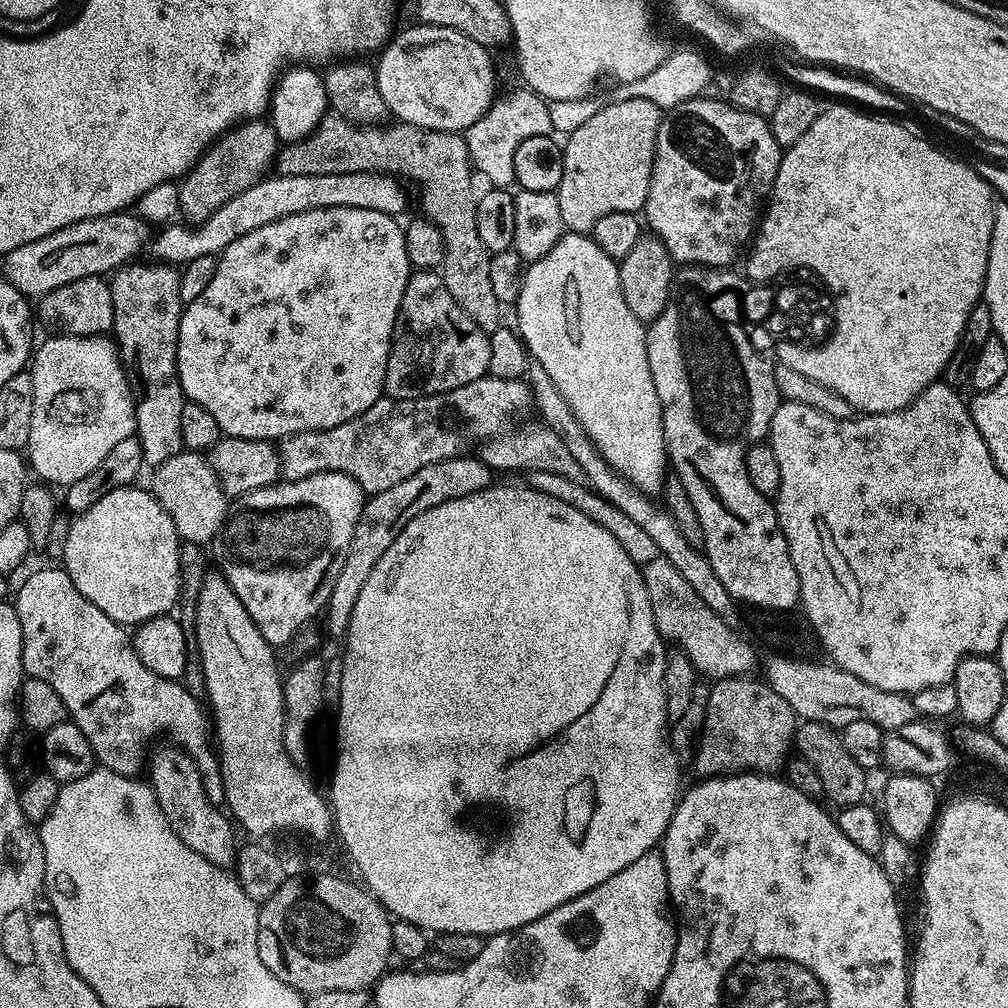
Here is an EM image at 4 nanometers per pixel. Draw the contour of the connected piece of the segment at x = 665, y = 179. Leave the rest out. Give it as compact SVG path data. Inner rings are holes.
M702 95L682 102L661 119L650 194L642 216L647 227L648 224L652 227L649 228L651 235L664 243L677 265L705 264L708 268L726 268L735 265L740 247L744 243L745 247L757 231L762 209L778 174L782 149L765 117L744 112L727 99L708 99L707 95Z

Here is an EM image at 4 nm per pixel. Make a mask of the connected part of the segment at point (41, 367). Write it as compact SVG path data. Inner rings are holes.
M52 334L47 337L49 340L44 345L35 349L34 355L30 361L30 371L32 373L32 381L34 382L34 414L30 414L30 438L28 439L28 447L26 449L26 460L32 468L37 472L41 481L47 482L49 485L67 486L78 482L78 478L86 478L86 474L90 474L90 470L98 470L98 466L102 466L102 458L106 458L106 454L110 454L110 450L114 450L114 446L118 446L118 442L122 442L122 438L130 438L136 430L136 402L132 394L132 386L128 382L128 374L124 371L124 363L120 360L120 350L116 347L115 339L109 338L107 335L93 336L61 336Z

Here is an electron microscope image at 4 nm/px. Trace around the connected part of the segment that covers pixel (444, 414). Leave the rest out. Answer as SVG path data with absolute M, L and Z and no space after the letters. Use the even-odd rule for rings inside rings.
M487 374L466 386L458 386L442 394L405 400L381 398L374 402L374 406L370 406L370 410L358 414L358 418L350 418L350 422L285 436L278 444L280 474L284 480L301 480L310 478L310 474L337 472L354 478L354 482L358 482L358 486L365 494L390 490L390 486L406 482L410 474L418 474L422 466L430 466L439 460L471 453L477 446L501 436L503 432L509 431L511 424L508 423L515 416L522 415L527 408L529 410L532 407L532 391L524 380L503 380Z

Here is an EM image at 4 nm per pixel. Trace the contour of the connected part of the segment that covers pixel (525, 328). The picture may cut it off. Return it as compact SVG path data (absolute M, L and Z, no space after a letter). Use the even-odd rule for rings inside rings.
M565 231L550 254L527 265L522 294L516 299L514 311L515 327L531 359L540 363L553 379L554 386L602 458L634 482L634 486L649 494L659 493L670 464L664 447L662 406L658 402L658 390L654 390L654 378L650 378L646 326L634 318L630 306L626 306L626 298L622 298L619 263L609 258L606 250L592 241L591 235Z

